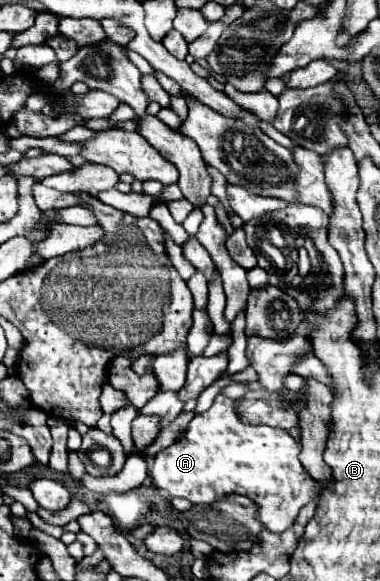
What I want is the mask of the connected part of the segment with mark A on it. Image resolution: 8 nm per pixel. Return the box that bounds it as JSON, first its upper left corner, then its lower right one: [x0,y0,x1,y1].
[150,395,316,531]

